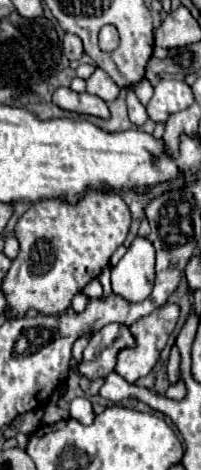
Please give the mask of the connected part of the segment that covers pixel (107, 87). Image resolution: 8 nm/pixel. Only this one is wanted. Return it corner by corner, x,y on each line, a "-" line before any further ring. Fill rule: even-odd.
96,68
94,74
86,80
86,92
102,98
104,102
110,102
110,100
114,100
118,96
120,88
112,82
112,78
104,70

